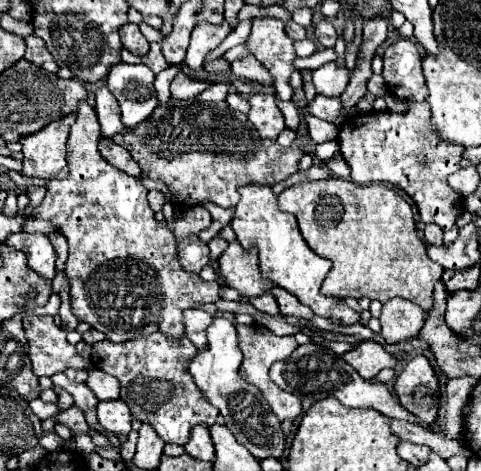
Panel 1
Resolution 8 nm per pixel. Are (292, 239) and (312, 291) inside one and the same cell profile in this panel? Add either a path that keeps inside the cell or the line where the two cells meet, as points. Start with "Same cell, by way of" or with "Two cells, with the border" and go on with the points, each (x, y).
Same cell, by way of (313, 291)

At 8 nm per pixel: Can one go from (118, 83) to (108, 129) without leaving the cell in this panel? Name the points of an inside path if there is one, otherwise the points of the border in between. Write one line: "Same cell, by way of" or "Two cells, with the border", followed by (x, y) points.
Two cells, with the border (106, 84), (120, 105), (122, 124), (128, 129)

